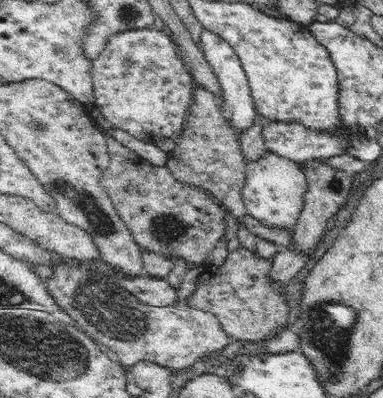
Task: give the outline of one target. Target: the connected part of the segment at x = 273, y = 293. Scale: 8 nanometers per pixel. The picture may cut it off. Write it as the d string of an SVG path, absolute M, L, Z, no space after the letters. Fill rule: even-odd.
M237 250L225 258L219 268L209 268L189 298L189 305L205 313L217 315L221 328L233 339L254 342L287 324L291 309L285 299L285 286L271 278L271 260L259 260L252 251Z

